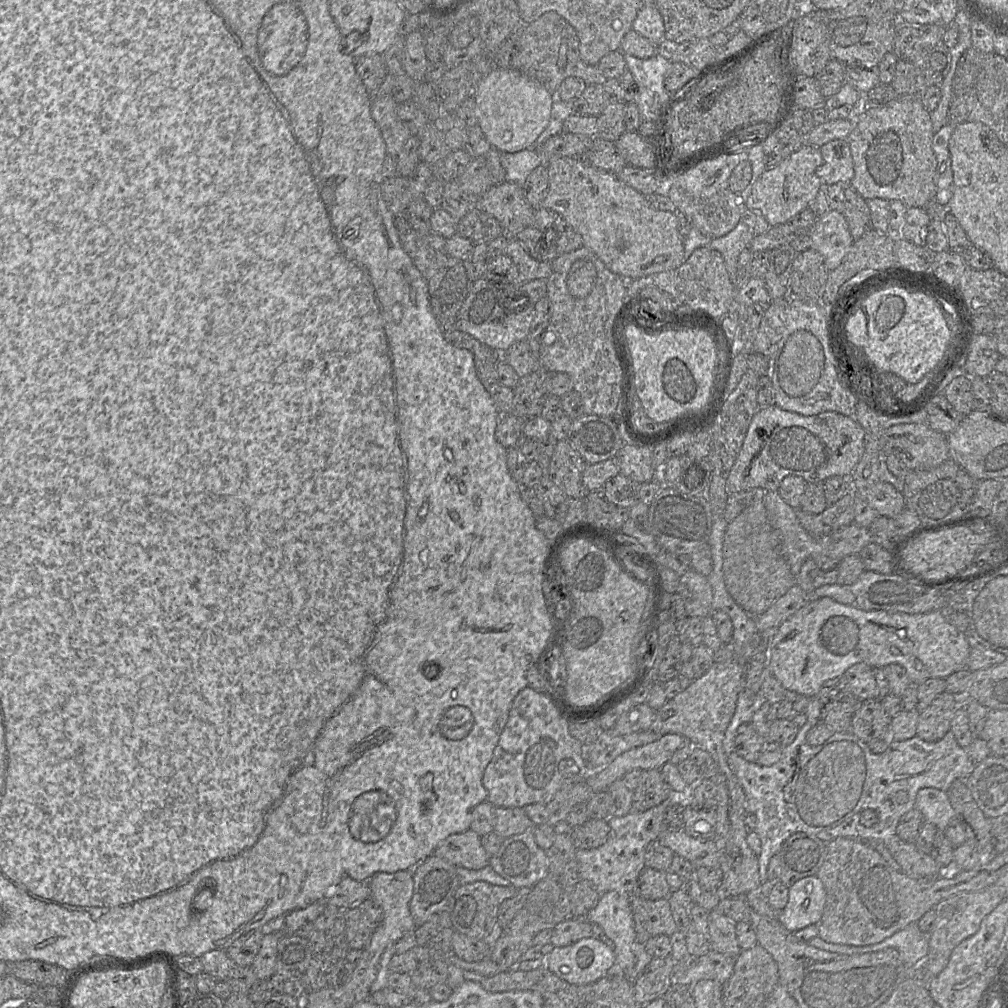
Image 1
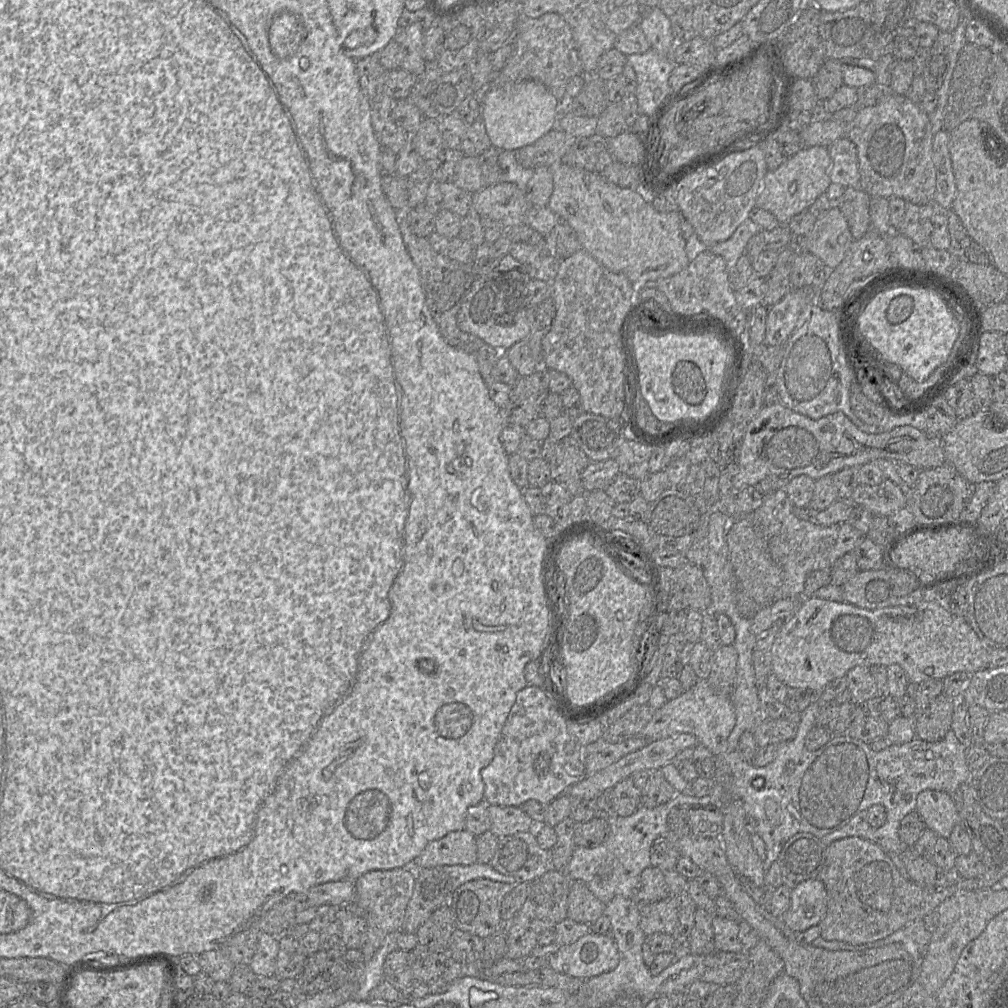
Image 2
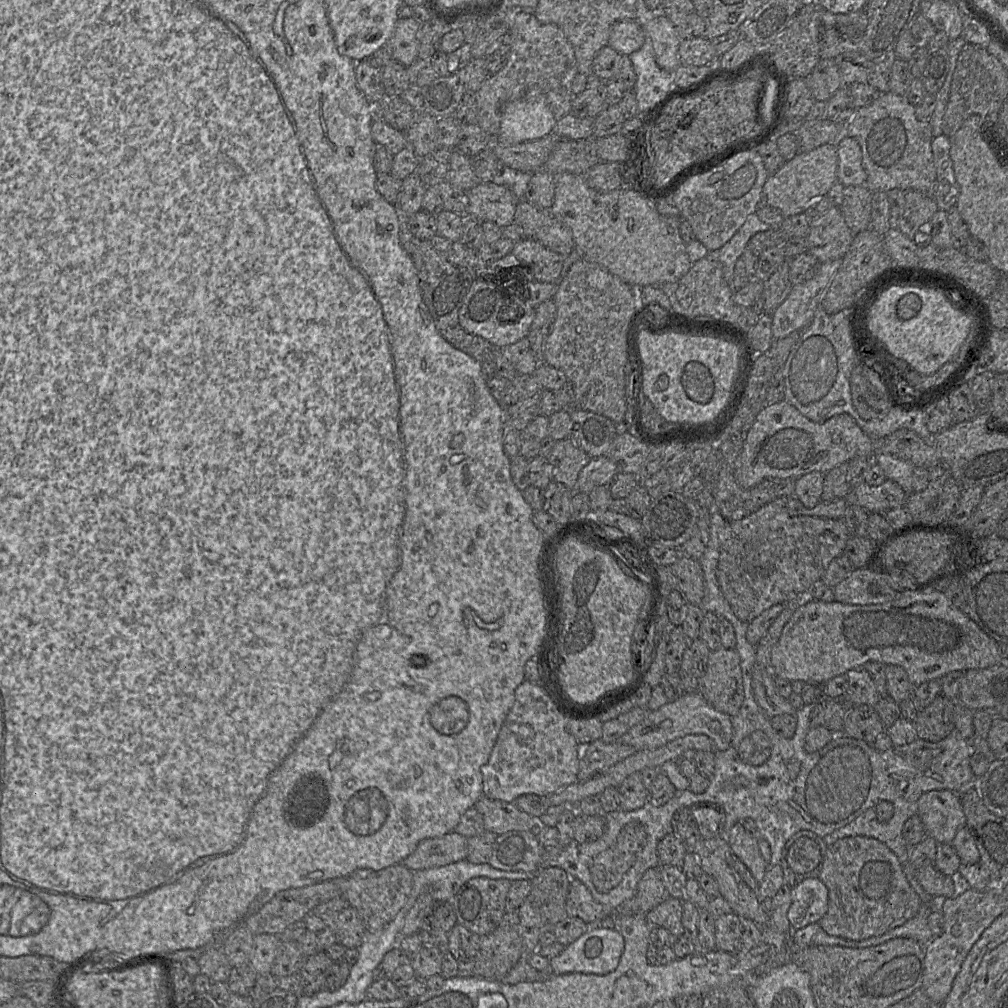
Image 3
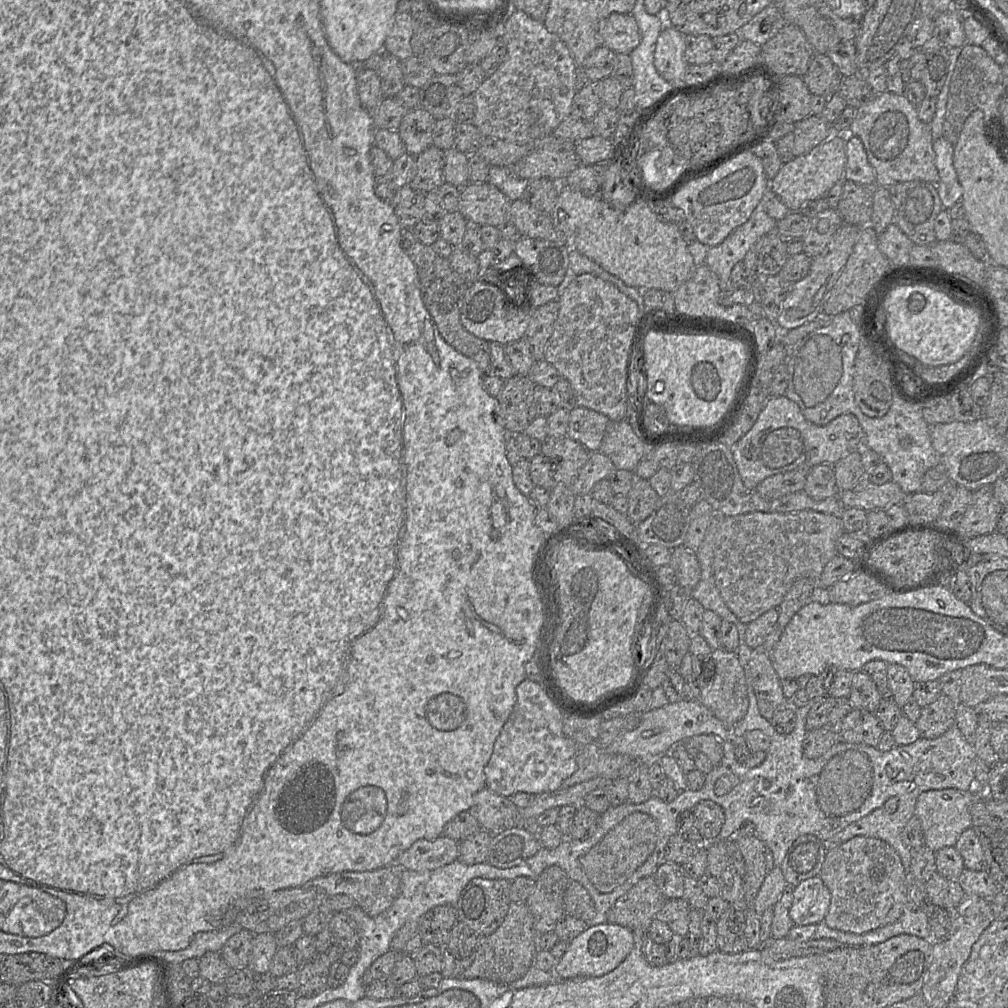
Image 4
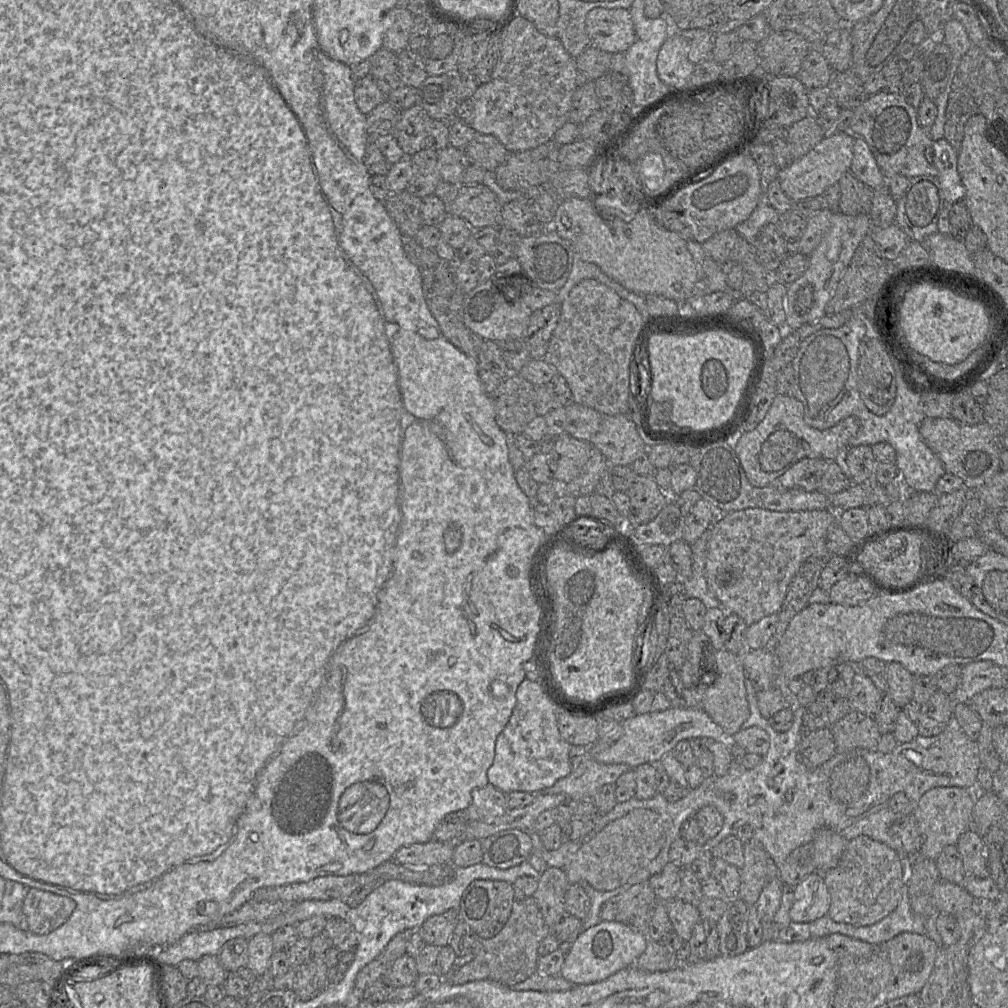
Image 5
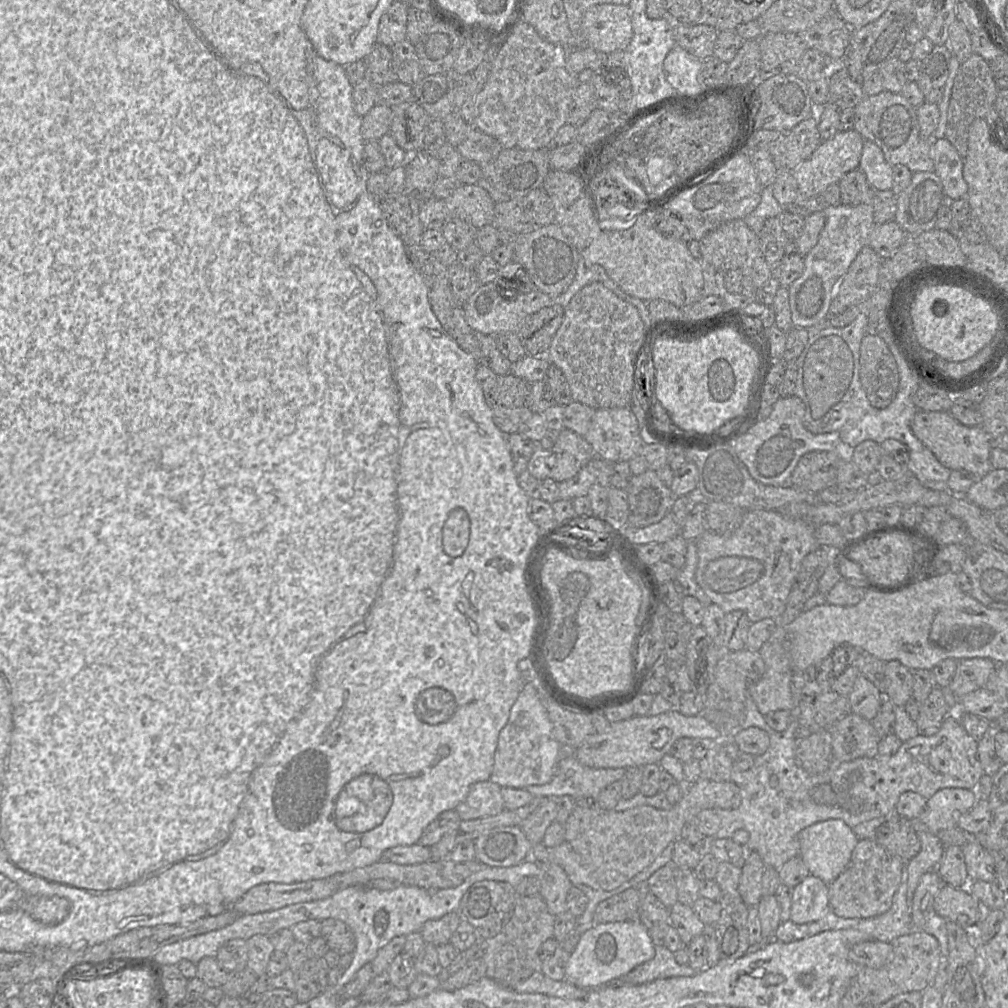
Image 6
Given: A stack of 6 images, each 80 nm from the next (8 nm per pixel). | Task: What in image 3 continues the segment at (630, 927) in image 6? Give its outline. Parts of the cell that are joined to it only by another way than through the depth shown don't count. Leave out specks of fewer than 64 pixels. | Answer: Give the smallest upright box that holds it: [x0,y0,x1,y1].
[549,926,624,975]

